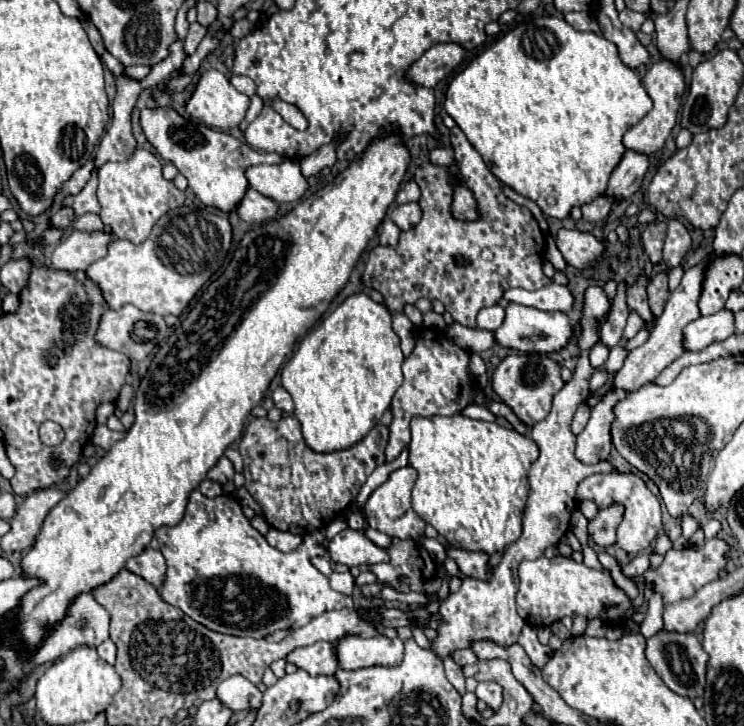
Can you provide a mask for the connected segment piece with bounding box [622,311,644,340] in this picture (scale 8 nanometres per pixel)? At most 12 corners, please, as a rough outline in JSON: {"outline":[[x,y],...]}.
{"outline":[[636,312],[628,316],[622,338],[630,340],[644,323]]}

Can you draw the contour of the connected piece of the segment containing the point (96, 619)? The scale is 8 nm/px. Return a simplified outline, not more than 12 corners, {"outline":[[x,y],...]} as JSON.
{"outline":[[78,595],[30,663],[56,661],[108,639],[108,611]]}

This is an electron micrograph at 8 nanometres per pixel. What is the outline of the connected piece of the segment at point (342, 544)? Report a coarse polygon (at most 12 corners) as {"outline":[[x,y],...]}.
{"outline":[[344,529],[328,541],[334,563],[386,563],[364,531]]}

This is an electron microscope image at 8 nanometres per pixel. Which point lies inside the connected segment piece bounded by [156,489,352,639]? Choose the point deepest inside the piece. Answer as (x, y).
(221, 572)

